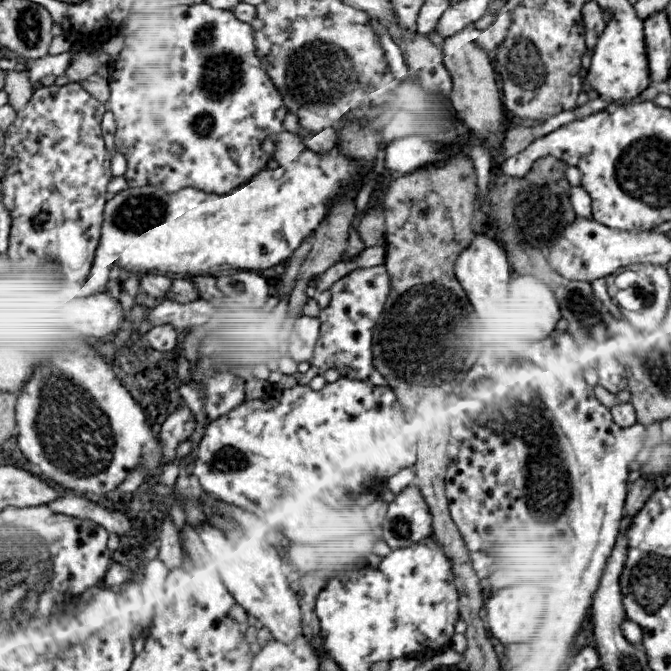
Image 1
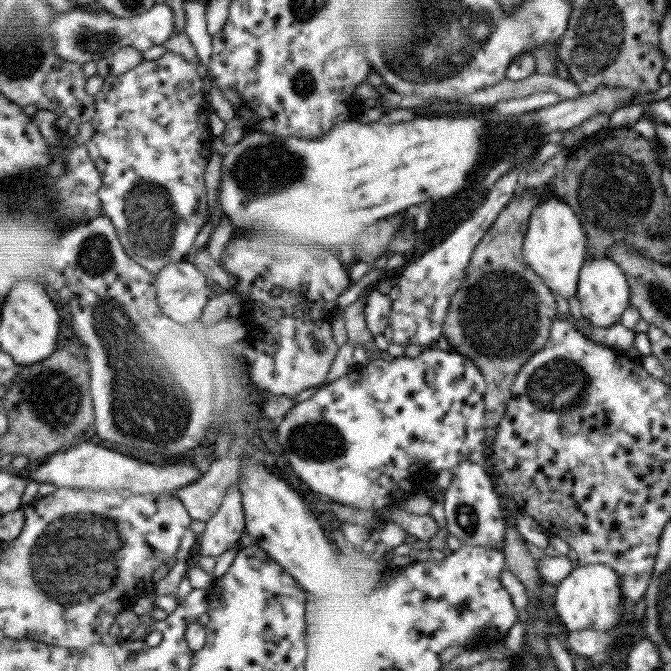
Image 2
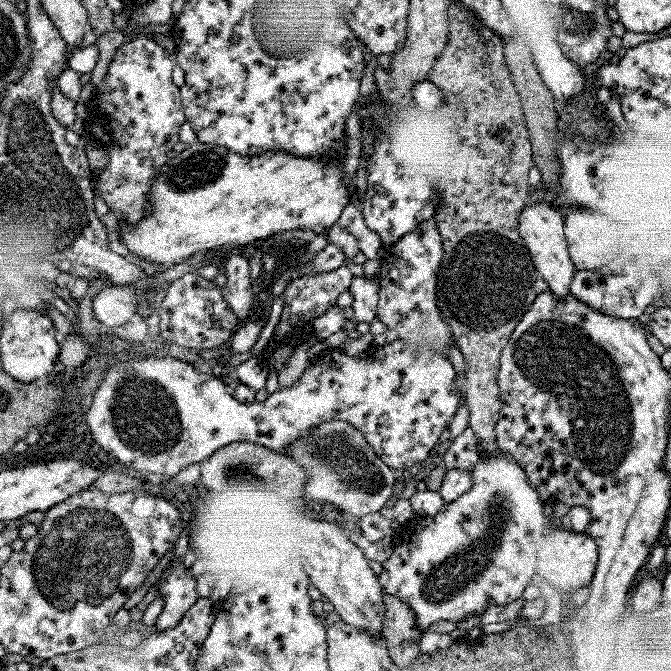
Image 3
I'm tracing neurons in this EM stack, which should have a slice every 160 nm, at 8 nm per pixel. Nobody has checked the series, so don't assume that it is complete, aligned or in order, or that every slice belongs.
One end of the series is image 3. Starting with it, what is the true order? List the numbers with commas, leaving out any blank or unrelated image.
3, 1, 2

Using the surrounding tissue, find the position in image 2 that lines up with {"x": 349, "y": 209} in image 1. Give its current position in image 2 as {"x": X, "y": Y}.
{"x": 423, "y": 189}

